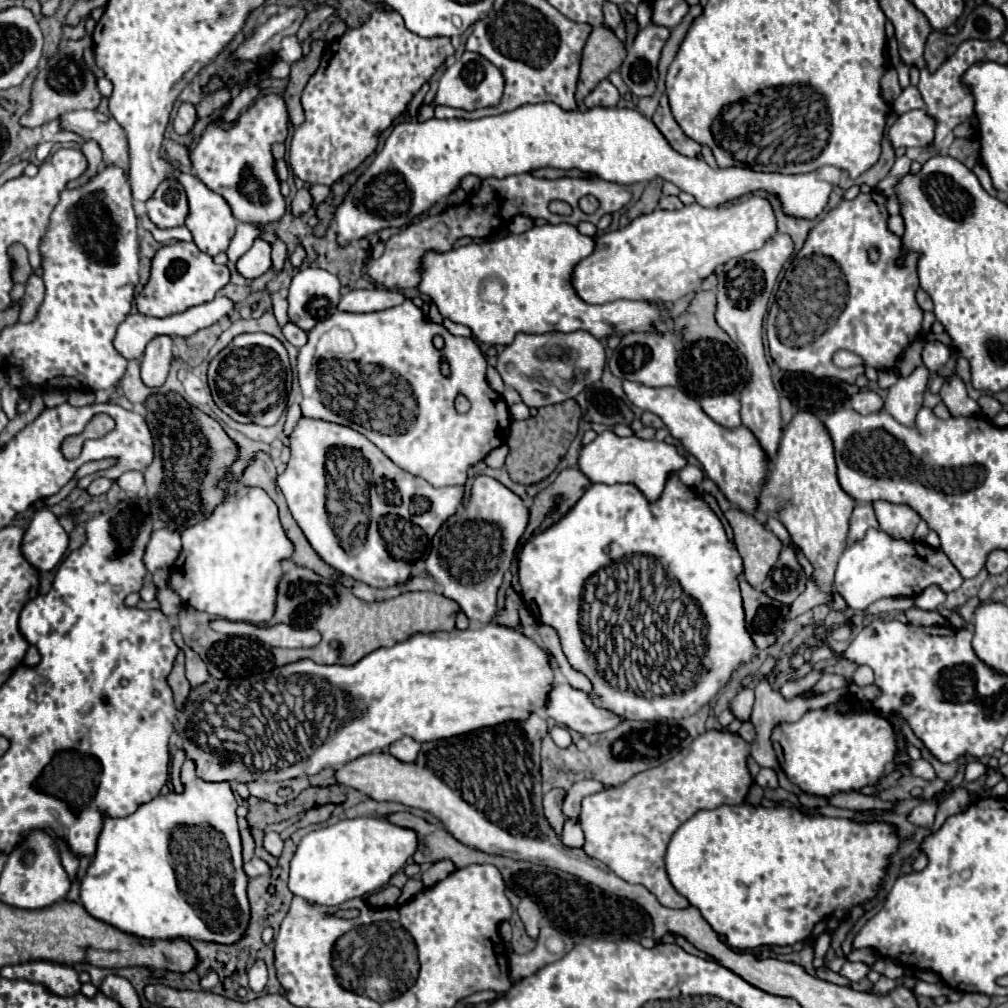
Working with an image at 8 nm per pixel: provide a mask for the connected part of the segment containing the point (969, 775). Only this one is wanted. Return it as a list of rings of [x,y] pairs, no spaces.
[[[978,761],[967,763],[964,771],[964,780],[966,782],[975,781],[983,774],[989,773],[985,765]]]

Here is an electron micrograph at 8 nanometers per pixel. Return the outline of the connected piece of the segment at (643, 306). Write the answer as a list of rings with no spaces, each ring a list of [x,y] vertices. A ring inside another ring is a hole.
[[[544,224],[534,226],[522,234],[510,234],[496,242],[472,242],[460,248],[450,248],[448,252],[428,250],[420,258],[420,284],[418,290],[426,294],[444,318],[452,322],[464,324],[472,330],[472,336],[478,342],[492,346],[508,346],[518,332],[526,334],[546,334],[546,332],[574,332],[586,330],[594,338],[610,338],[610,336],[626,336],[630,332],[654,332],[656,322],[670,324],[670,312],[664,304],[646,302],[646,300],[616,300],[600,306],[586,304],[572,286],[572,272],[576,264],[594,252],[594,238],[584,236],[572,224]],[[488,278],[502,280],[506,296],[500,304],[486,302],[482,298],[482,286]]]

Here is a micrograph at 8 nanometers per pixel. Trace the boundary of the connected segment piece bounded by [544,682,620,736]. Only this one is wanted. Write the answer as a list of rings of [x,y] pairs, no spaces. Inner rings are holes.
[[[554,682],[548,692],[544,710],[558,724],[580,734],[600,734],[620,724],[620,718],[610,710],[600,710],[588,702],[588,694],[574,690],[568,682]]]

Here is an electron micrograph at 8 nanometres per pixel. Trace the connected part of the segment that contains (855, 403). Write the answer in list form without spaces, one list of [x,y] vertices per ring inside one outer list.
[[[860,390],[858,394],[854,394],[850,398],[850,406],[856,412],[860,412],[860,414],[870,414],[870,412],[882,410],[884,402],[882,402],[882,398],[876,392],[872,392],[872,390]]]

